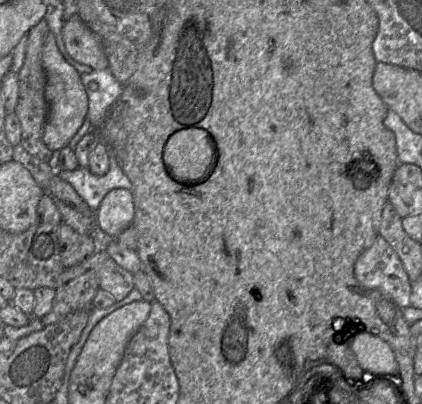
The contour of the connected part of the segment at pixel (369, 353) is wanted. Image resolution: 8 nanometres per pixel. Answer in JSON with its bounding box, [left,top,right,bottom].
[351,329,398,376]

